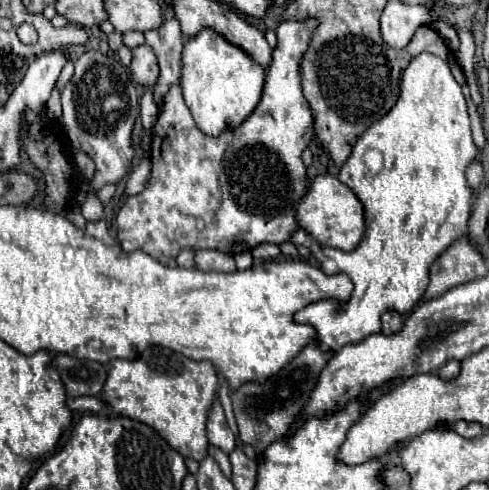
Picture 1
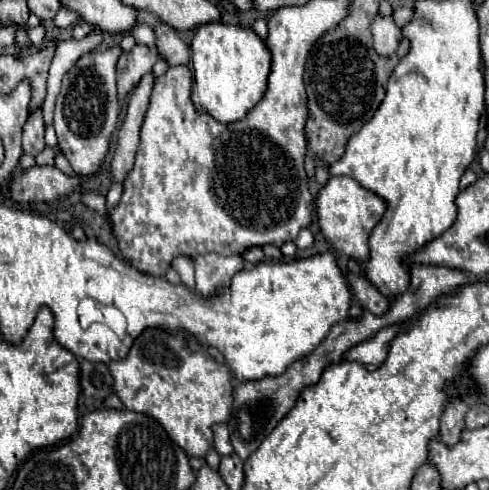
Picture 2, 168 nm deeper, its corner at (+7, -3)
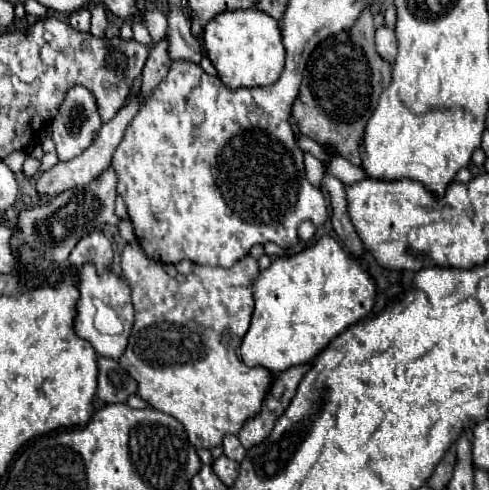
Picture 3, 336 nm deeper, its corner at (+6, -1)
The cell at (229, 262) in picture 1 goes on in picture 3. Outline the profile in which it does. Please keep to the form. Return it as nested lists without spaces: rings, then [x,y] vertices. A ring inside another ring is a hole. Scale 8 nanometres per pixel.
[[[137,241],[129,243],[121,255],[123,275],[131,287],[131,301],[135,307],[135,325],[131,329],[129,345],[119,363],[139,383],[137,395],[141,395],[151,407],[173,415],[187,429],[189,441],[197,449],[213,449],[221,445],[223,435],[241,431],[247,419],[261,411],[261,403],[269,393],[273,375],[267,367],[247,367],[235,353],[249,329],[253,315],[253,279],[259,275],[259,265],[251,255],[239,259],[233,267],[195,265],[183,283],[169,277],[163,263],[149,259]]]

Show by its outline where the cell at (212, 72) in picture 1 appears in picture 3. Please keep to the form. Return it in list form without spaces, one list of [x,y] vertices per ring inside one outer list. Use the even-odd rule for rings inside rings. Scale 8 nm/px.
[[[257,7],[215,15],[203,31],[203,45],[207,57],[217,67],[221,81],[229,87],[265,87],[275,83],[283,71],[285,47],[281,25]]]

